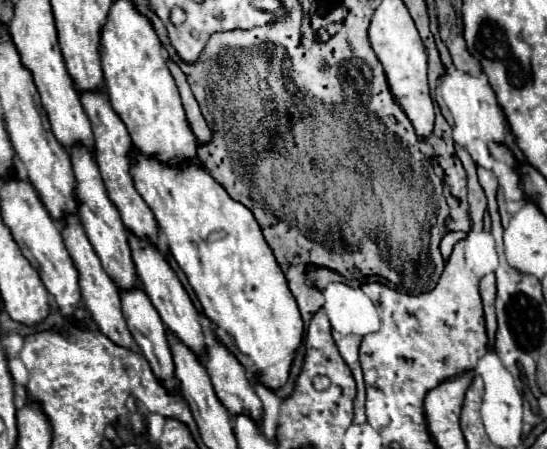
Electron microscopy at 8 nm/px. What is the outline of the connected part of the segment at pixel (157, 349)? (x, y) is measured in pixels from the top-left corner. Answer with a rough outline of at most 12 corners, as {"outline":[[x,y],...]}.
{"outline":[[143,286],[119,290],[123,316],[155,376],[179,392],[167,332]]}

